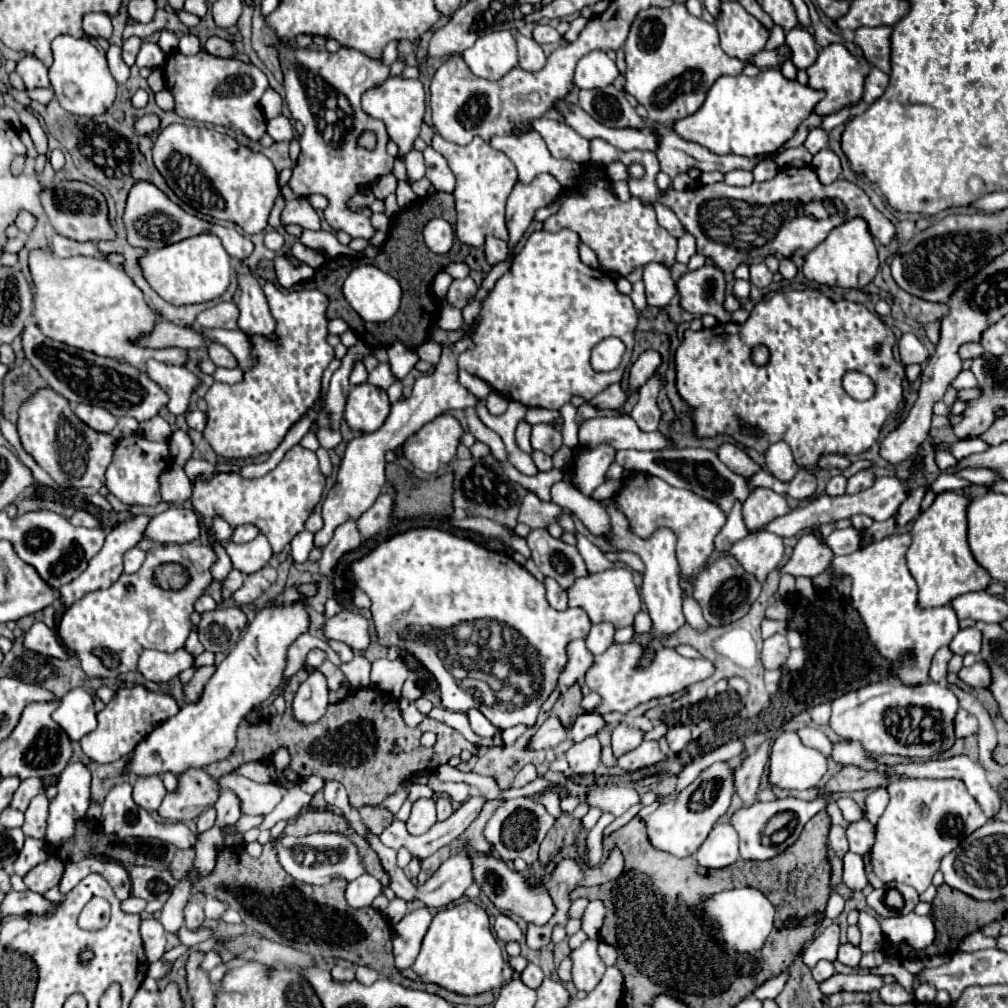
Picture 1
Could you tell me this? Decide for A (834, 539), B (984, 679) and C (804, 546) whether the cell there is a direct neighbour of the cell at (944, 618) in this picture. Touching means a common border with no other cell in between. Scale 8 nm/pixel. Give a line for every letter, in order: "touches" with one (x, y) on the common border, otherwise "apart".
A: touches (849, 552)
B: apart
C: touches (829, 562)

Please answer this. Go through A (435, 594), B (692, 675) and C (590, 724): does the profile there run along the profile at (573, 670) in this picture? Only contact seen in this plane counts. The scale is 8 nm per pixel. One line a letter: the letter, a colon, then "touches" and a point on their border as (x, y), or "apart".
A: touches (567, 657)
B: touches (588, 669)
C: apart

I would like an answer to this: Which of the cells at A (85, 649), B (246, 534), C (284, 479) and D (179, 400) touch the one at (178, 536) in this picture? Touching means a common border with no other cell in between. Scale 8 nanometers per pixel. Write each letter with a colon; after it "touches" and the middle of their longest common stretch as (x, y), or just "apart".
A: touches (176, 543)
B: apart
C: touches (199, 516)
D: apart

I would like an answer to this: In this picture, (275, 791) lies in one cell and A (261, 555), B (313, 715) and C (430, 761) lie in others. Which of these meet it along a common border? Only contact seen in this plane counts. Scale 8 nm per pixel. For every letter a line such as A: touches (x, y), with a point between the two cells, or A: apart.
A: apart
B: apart
C: touches (226, 773)

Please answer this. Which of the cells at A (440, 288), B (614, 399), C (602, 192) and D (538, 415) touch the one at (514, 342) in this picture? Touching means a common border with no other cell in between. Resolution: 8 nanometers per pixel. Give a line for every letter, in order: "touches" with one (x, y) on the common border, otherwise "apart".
A: apart
B: touches (604, 389)
C: touches (565, 229)
D: touches (543, 407)

